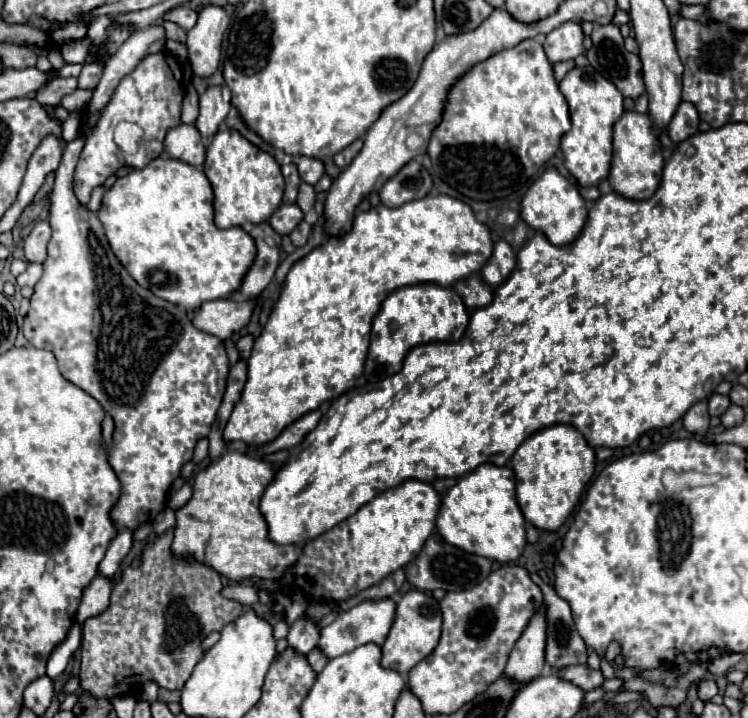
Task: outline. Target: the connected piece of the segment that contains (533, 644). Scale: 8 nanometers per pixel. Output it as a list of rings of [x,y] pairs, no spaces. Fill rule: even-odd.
[[[545,605],[533,615],[529,627],[525,627],[521,639],[517,639],[505,675],[517,683],[529,683],[545,673]]]

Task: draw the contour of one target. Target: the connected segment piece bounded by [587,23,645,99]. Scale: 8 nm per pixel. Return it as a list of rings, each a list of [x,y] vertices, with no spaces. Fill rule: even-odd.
[[[595,25],[591,33],[593,47],[587,51],[589,65],[605,79],[611,79],[623,97],[637,99],[645,91],[641,59],[629,53],[617,25]]]

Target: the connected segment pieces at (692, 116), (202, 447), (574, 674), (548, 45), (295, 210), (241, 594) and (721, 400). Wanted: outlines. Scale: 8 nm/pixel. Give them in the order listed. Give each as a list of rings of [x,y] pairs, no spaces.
[[[681,101],[677,111],[675,111],[675,115],[673,115],[673,119],[667,125],[671,141],[673,143],[681,143],[681,141],[689,139],[691,135],[697,133],[697,127],[699,127],[699,113],[697,113],[697,109],[693,107],[693,103]]]
[[[207,438],[200,439],[195,446],[192,461],[198,465],[208,455],[209,441]]]
[[[581,663],[577,667],[565,667],[563,671],[559,671],[559,675],[563,679],[569,679],[569,681],[577,683],[585,691],[591,691],[595,687],[601,687],[603,681],[605,681],[601,669],[591,669],[587,663]]]
[[[567,21],[567,23],[559,25],[551,33],[547,33],[543,49],[545,49],[551,63],[559,63],[559,61],[579,57],[583,53],[581,25],[573,23],[573,21]]]
[[[283,203],[283,205],[271,215],[269,223],[271,223],[271,227],[273,227],[279,235],[289,235],[289,233],[299,225],[301,219],[303,219],[303,211],[299,209],[297,203],[291,203],[291,205]]]
[[[237,583],[237,585],[225,585],[221,589],[221,595],[227,597],[227,599],[233,599],[241,605],[253,605],[259,601],[259,591],[249,587],[249,585],[243,585],[243,583]]]
[[[713,395],[713,397],[709,399],[709,415],[721,417],[721,415],[727,411],[729,405],[731,405],[731,401],[729,401],[727,395]]]

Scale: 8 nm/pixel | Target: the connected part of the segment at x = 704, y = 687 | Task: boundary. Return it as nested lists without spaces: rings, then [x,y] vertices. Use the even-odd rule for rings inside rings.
[[[703,679],[699,685],[697,685],[697,695],[701,701],[709,701],[711,697],[717,695],[717,683],[713,679]]]

